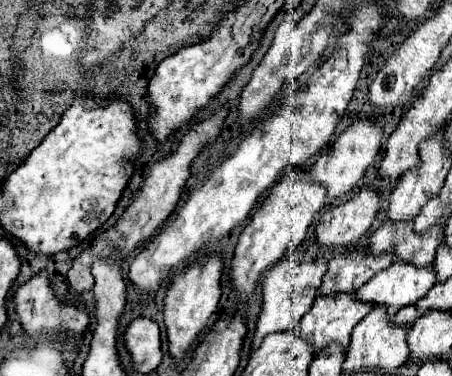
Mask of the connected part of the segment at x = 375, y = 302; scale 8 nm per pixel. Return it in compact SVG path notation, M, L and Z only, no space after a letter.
M396 261L388 269L376 273L376 277L372 277L366 285L362 285L356 291L356 299L362 303L370 303L372 307L382 307L386 311L386 317L392 319L396 315L396 311L422 299L428 293L428 289L432 289L434 283L436 283L436 279L432 273L432 265L430 267L414 267L404 261Z

